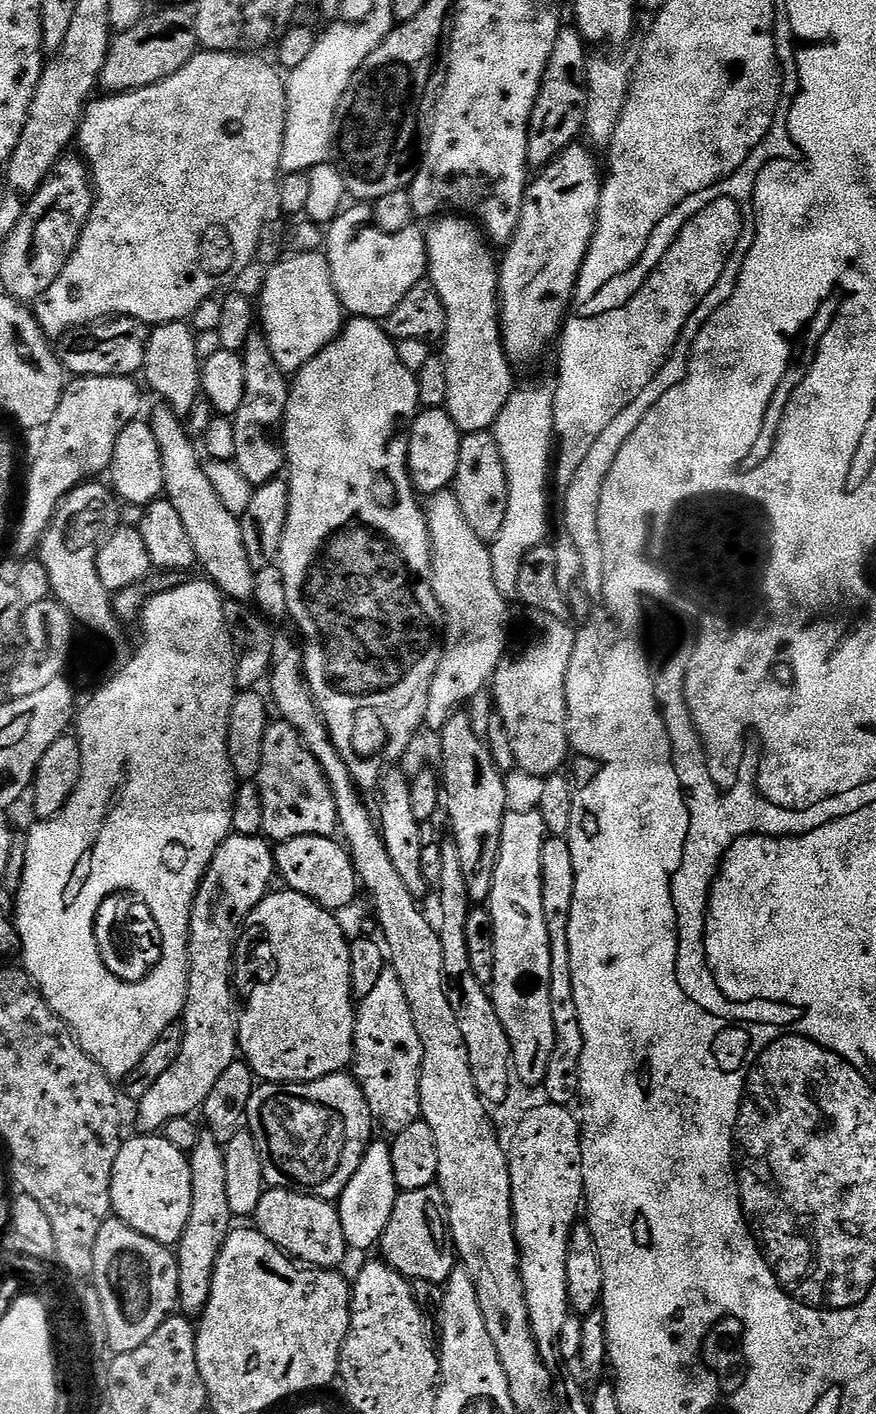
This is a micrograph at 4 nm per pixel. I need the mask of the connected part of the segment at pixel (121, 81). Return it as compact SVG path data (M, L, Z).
M168 8L165 12L145 15L130 30L119 33L108 47L108 57L100 71L101 89L108 94L132 92L170 78L186 62L190 62L198 51L196 43L196 22L191 11Z

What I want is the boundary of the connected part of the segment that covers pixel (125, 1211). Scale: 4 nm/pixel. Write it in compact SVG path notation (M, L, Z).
M136 1134L133 1140L121 1143L112 1175L115 1219L154 1242L175 1246L188 1225L191 1197L190 1162L178 1146L170 1146L162 1134Z

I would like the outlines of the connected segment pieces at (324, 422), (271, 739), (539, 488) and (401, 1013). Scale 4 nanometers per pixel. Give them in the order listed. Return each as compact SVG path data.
M349 319L340 334L291 377L282 433L290 506L286 514L286 534L282 534L278 567L282 574L282 586L286 590L288 616L296 623L304 639L302 671L308 681L308 689L326 722L338 754L342 754L342 762L346 762L356 787L361 790L375 789L381 783L386 769L392 766L387 764L402 759L416 731L421 731L426 714L426 698L430 698L430 682L434 682L434 670L438 670L442 662L446 643L444 611L440 609L432 589L432 543L428 523L421 501L413 489L412 479L408 477L408 441L402 435L407 433L416 413L421 411L416 374L398 362L396 345L397 341L385 334L377 321Z
M273 719L266 730L266 738L262 738L262 766L258 783L262 794L263 835L269 841L337 835L340 819L326 774L300 741L298 730L285 720Z
M524 384L510 394L502 414L498 414L494 425L494 435L498 442L498 450L502 454L502 462L506 466L508 479L508 505L506 506L506 522L502 522L502 530L498 530L498 538L490 542L492 565L494 566L494 586L498 586L498 594L506 601L515 601L518 597L518 569L522 566L522 558L530 554L539 544L545 543L548 532L548 504L550 508L550 492L544 487L550 484L550 465L554 460L554 402L555 387L543 388L540 384Z
M387 966L370 994L362 998L357 1005L354 1028L354 1042L352 1043L352 1062L350 1072L363 1090L363 1096L370 1106L373 1121L393 1136L406 1130L416 1120L421 1119L421 1064L422 1042L418 1030L414 1027L413 1016L410 1014L409 1002L406 1001L405 990L398 979L397 972Z

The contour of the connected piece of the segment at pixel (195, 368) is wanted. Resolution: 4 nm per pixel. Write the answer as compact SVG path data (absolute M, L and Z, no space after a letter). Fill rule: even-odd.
M175 320L169 324L155 325L149 331L142 376L148 379L149 386L164 399L161 401L181 418L187 417L196 399L201 399L201 367L202 361L196 349L196 332L191 323Z

